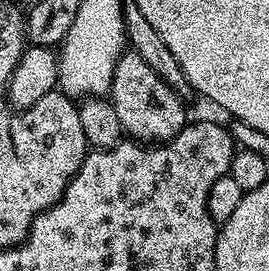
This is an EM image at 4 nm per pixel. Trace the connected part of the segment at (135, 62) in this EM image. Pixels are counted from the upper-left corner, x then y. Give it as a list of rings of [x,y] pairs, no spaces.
[[[126,50],[115,66],[109,99],[118,115],[121,131],[144,144],[168,143],[188,123],[185,101],[142,59],[138,53]]]

